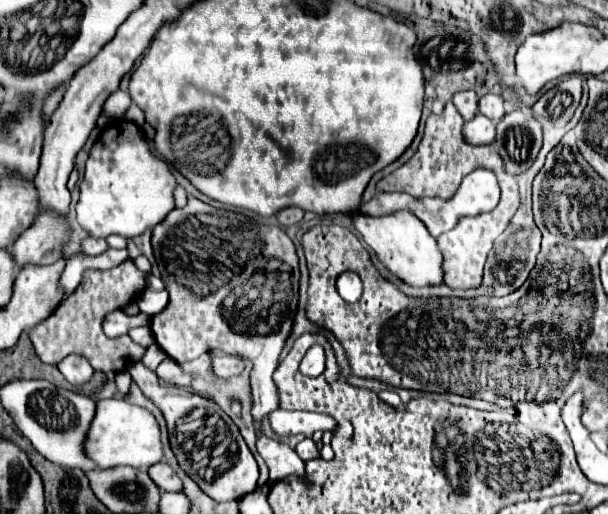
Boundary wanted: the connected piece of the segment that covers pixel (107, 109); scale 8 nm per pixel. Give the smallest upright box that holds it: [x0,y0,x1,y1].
[103,90,131,118]

